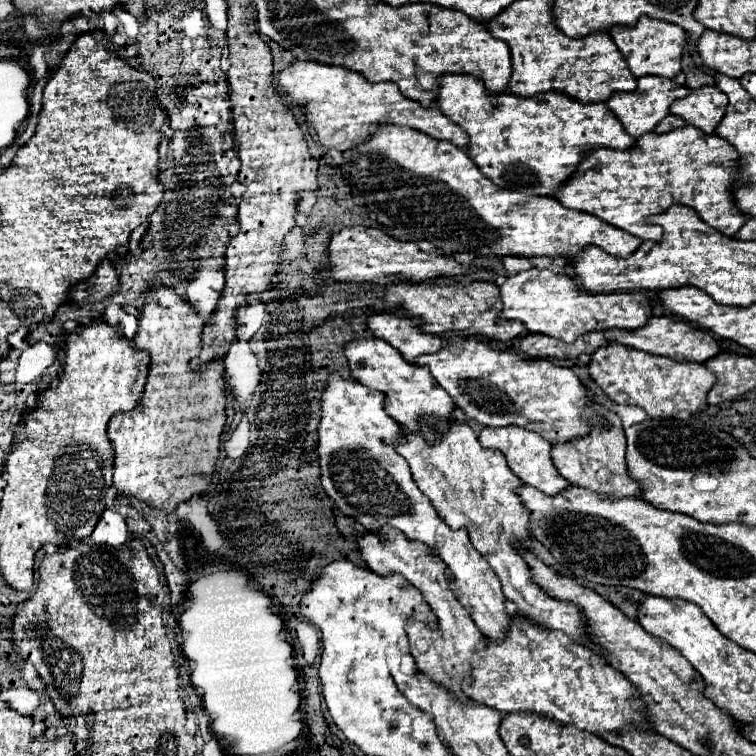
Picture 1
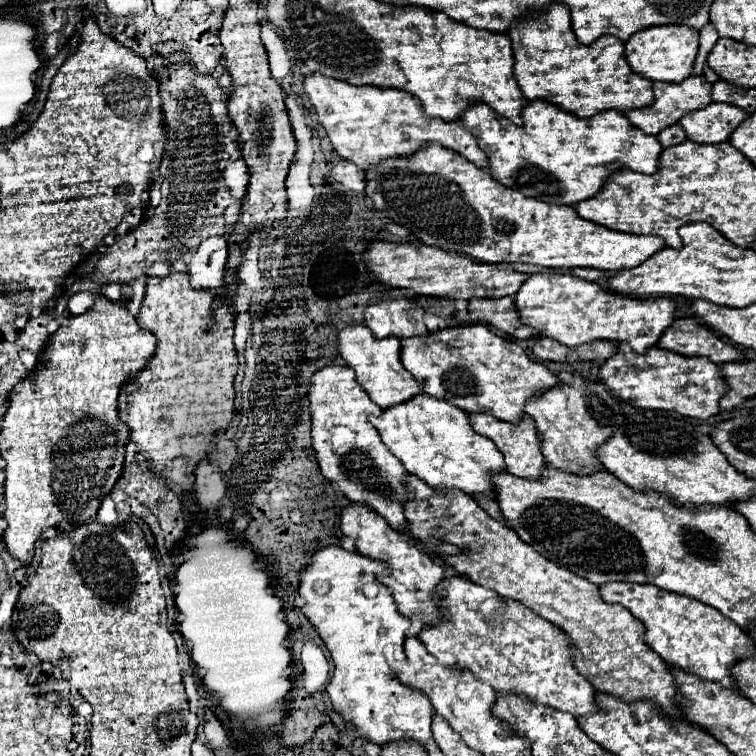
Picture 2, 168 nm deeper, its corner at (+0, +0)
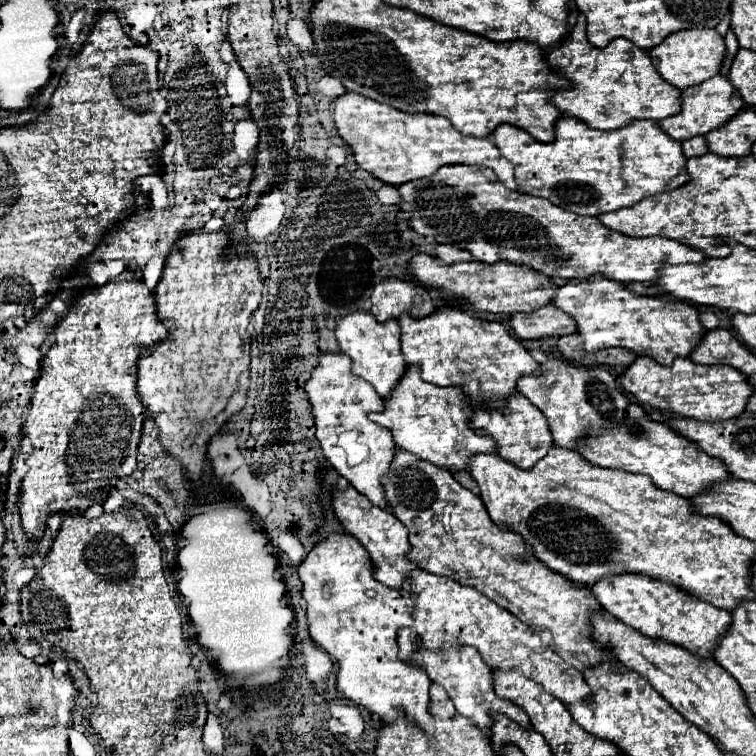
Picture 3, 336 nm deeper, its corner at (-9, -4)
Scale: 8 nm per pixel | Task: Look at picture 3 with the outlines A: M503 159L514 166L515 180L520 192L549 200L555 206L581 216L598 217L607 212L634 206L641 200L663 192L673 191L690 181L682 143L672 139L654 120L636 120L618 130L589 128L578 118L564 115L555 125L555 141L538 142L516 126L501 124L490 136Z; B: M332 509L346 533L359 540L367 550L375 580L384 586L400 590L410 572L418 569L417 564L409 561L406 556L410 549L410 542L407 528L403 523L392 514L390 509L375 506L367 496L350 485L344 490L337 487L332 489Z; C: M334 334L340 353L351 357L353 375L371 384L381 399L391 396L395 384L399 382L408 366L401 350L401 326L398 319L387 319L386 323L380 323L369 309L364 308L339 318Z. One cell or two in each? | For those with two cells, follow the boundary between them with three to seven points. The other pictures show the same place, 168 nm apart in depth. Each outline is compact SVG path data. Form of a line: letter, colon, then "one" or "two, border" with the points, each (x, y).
A: one
B: one
C: one

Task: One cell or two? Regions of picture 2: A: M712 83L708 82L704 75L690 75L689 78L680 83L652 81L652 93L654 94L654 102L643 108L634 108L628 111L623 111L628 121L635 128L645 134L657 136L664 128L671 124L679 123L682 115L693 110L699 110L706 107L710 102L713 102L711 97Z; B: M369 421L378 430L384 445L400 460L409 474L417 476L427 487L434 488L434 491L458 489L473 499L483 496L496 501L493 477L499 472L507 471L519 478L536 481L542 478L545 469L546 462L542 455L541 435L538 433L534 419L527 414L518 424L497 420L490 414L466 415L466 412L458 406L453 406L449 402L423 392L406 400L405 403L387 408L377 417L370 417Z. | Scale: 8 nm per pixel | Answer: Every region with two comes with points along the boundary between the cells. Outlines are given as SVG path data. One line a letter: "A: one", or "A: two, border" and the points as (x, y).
A: one
B: two, border (469, 415), (468, 420), (472, 428), (477, 433), (488, 437), (503, 456), (505, 470)

